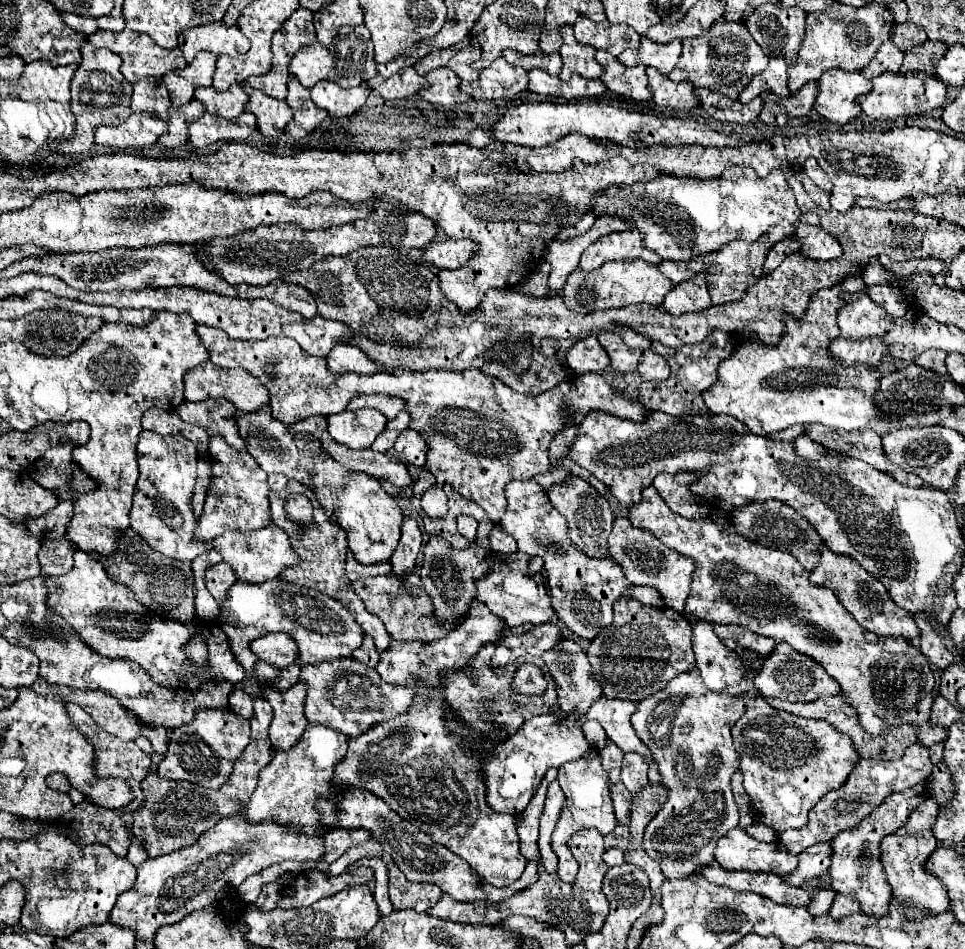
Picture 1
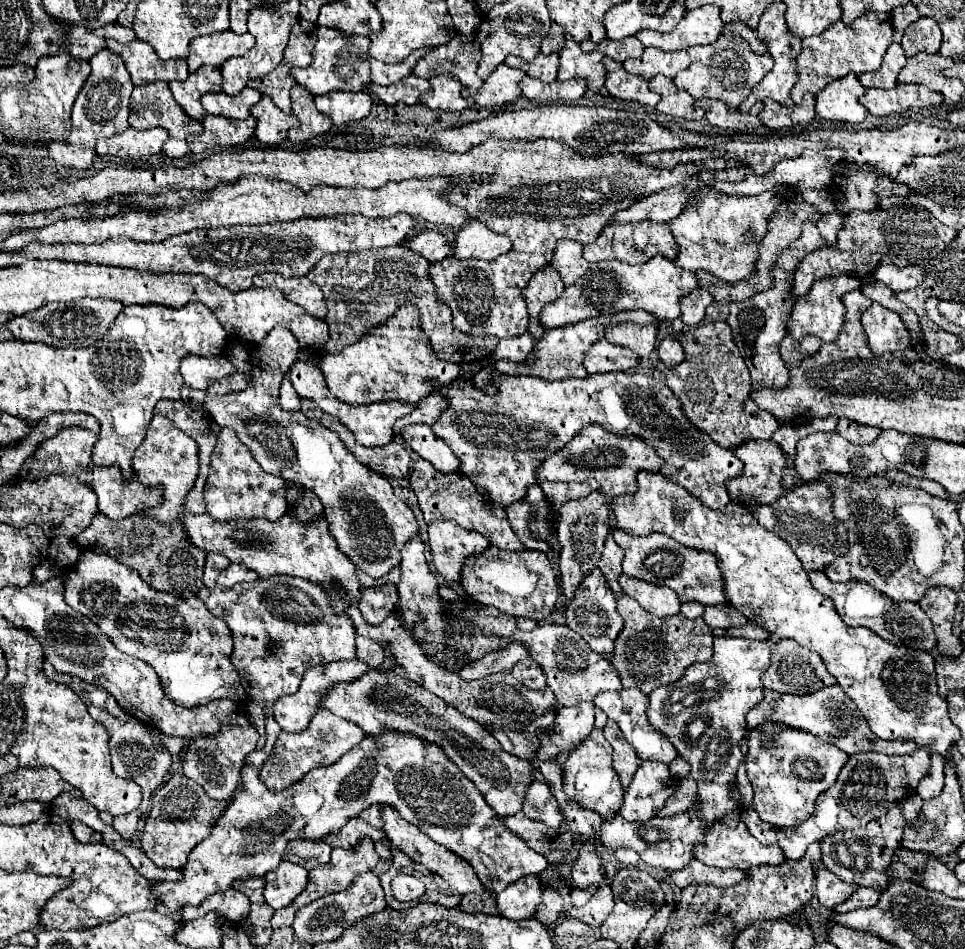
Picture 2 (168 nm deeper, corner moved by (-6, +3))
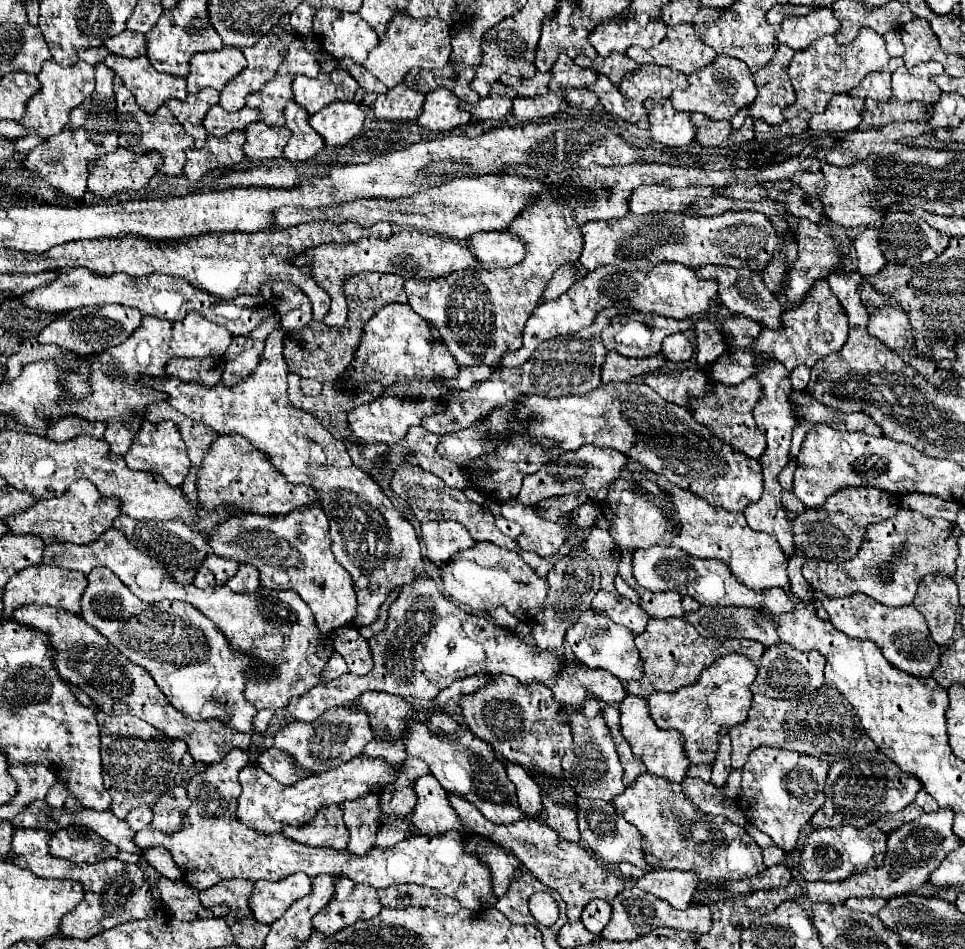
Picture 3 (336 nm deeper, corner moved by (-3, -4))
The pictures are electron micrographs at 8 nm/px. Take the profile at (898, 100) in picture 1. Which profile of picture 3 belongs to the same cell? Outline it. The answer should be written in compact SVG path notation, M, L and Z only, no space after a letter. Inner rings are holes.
M865 100L863 118L871 126L885 126L895 120L929 120L931 118L931 104L925 102L899 102L889 100L885 104Z

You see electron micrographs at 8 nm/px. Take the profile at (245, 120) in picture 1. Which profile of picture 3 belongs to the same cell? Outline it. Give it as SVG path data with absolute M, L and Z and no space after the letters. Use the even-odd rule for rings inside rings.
M233 130L223 138L207 136L207 144L203 150L193 148L187 152L185 176L191 182L197 182L217 168L231 168L233 164L245 160L243 144L245 144L245 130L243 132Z

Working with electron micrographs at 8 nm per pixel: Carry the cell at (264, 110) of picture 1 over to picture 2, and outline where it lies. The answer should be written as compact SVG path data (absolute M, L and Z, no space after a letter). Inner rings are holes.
M262 95L260 103L254 105L250 113L258 121L254 135L262 145L280 145L288 137L288 131L298 127L298 119L282 113L268 95Z

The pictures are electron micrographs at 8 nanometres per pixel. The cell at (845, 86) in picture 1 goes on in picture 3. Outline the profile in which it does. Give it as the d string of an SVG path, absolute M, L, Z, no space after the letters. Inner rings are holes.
M833 94L825 112L815 114L809 120L809 128L815 132L851 132L861 124L863 98L851 94Z

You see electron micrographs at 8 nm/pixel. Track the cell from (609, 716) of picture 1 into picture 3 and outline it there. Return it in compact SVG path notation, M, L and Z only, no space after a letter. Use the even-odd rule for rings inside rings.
M627 694L625 700L619 704L621 712L621 734L629 742L633 754L647 766L647 772L655 776L663 776L671 782L683 782L685 772L689 768L689 758L685 758L681 734L677 730L659 730L649 714L647 698L643 696L631 696Z

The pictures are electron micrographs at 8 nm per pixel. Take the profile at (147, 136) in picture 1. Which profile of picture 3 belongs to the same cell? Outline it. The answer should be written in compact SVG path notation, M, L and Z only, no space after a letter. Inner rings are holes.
M117 148L111 154L105 154L101 158L95 158L89 162L89 178L87 178L87 190L101 196L101 198L111 198L113 194L121 194L127 190L141 190L149 178L155 174L157 166L161 164L161 154L159 152L133 152L127 148Z

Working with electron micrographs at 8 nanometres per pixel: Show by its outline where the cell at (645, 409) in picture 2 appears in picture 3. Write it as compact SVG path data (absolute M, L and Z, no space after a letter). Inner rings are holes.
M609 382L585 396L561 396L553 400L529 394L513 414L523 426L523 432L495 440L495 452L471 462L471 472L481 472L483 482L491 484L491 492L487 488L483 492L495 502L515 498L527 474L537 472L551 458L577 450L583 444L619 450L651 472L665 476L675 486L697 494L709 506L727 512L743 512L763 492L759 460L725 446L705 426L697 424L683 406L665 402L643 382Z

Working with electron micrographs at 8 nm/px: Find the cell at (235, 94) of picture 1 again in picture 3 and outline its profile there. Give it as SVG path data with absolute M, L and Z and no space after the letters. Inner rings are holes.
M217 104L217 106L213 106L213 108L205 114L203 126L205 126L207 134L221 138L221 136L225 136L225 134L231 132L231 130L243 130L247 124L257 122L259 116L261 116L261 114L259 114L255 108L249 108L249 106L245 106L245 108L237 110L237 112L225 112L225 110Z

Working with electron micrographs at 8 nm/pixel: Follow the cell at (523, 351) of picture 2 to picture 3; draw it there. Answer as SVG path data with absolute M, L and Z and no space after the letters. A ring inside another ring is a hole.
M661 262L649 272L639 272L639 270L627 272L619 266L601 266L601 268L595 268L593 272L587 272L587 276L577 280L575 286L571 286L557 300L539 304L523 330L523 348L511 354L503 354L503 358L499 360L499 366L501 368L521 366L523 362L529 360L529 356L541 342L561 334L573 334L581 328L591 326L597 314L611 306L633 308L637 312L651 312L651 314L673 318L673 320L685 320L691 316L705 314L711 300L715 298L717 298L717 284L713 280L697 278L691 272L691 268L681 264Z

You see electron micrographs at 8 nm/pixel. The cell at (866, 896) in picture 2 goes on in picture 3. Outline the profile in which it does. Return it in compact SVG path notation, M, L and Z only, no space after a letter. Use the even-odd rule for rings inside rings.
M851 898L845 902L845 906L849 910L861 910L867 914L877 914L881 910L881 906L885 906L883 898Z

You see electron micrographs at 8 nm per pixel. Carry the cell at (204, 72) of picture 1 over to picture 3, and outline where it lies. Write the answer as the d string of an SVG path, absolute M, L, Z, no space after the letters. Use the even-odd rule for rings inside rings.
M205 88L197 94L187 94L185 100L175 100L171 98L167 102L171 114L179 120L179 124L185 128L185 132L195 140L195 148L205 146L205 128L201 124L203 116L211 106L219 104L219 92L213 88Z

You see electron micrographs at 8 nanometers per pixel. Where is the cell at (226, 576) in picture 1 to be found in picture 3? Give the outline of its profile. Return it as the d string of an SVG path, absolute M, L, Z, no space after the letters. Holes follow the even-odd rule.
M241 564L237 574L227 580L227 586L235 592L253 592L259 588L259 574L257 568L249 564Z

